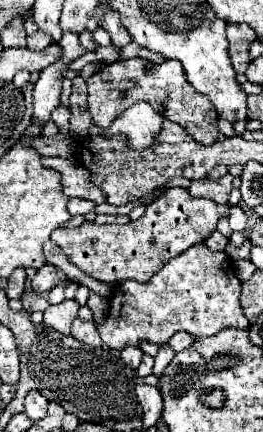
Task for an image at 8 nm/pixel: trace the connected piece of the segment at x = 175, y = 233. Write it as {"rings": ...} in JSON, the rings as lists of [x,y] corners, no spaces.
{"rings":[[[173,187],[167,189],[157,201],[145,207],[145,215],[137,221],[125,225],[97,225],[85,221],[81,227],[59,227],[51,233],[51,241],[63,249],[63,253],[97,281],[109,285],[123,283],[125,279],[135,279],[147,283],[169,259],[185,251],[187,247],[205,241],[213,233],[219,217],[229,213],[229,205],[217,205],[209,199],[195,199],[187,189]]]}

